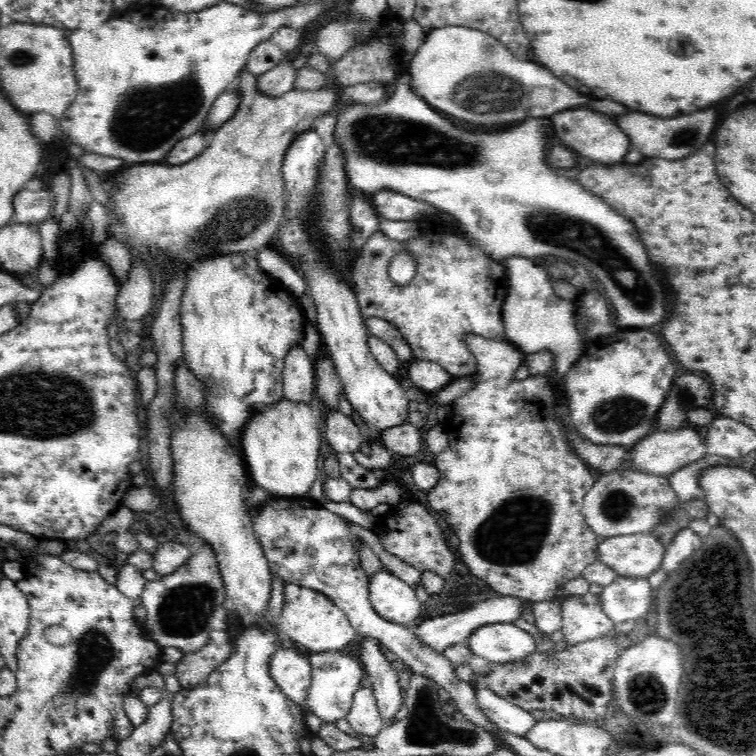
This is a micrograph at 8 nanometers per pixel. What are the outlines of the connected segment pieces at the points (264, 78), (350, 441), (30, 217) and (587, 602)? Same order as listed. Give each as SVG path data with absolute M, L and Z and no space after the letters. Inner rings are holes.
M284 59L278 66L257 76L256 87L266 96L279 97L294 89L298 71L292 65L293 60Z
M334 410L324 416L323 435L336 454L360 453L360 445L363 443L358 426L350 416L339 410Z
M22 189L14 196L13 207L15 210L13 221L35 225L48 218L53 203L50 203L48 190Z
M588 592L584 596L564 597L561 601L561 629L566 649L575 644L613 634L614 622L602 608L600 597Z

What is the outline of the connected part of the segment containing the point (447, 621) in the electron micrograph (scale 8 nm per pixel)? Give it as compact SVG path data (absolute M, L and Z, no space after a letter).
M498 596L477 602L473 607L466 610L455 612L454 614L445 614L436 618L426 619L416 627L412 628L422 643L429 645L432 649L436 649L438 653L443 654L443 650L448 648L448 645L458 644L467 641L470 634L484 626L484 624L512 623L522 616L524 610L524 599L514 596Z

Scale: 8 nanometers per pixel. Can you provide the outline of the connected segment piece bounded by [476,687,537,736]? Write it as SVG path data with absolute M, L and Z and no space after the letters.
M487 687L477 689L476 703L498 729L510 734L525 736L537 722L530 711L508 702Z

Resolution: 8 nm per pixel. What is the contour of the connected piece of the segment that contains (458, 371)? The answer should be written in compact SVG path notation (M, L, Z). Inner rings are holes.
M430 213L417 220L419 235L416 238L398 242L390 240L379 230L374 232L357 253L352 264L352 287L355 292L358 307L362 317L382 318L391 323L406 343L412 348L417 360L428 360L439 364L456 381L462 377L472 376L477 372L476 357L466 347L466 337L470 335L482 336L500 341L507 341L506 331L502 321L502 305L508 290L506 269L502 262L492 259L482 251L482 247L472 241L468 235L452 225L444 225L438 214ZM400 252L412 252L417 262L415 277L406 284L398 286L389 277L389 266L392 258Z

